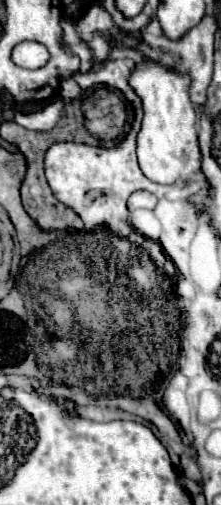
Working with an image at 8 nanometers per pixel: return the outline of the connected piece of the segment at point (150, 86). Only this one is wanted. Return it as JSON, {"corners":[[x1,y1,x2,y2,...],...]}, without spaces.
{"corners":[[145,59,131,73,131,87,143,99,143,123,137,137,139,167,147,179,163,185,191,183,193,175,201,175,201,149,197,143,195,109,189,99,189,77,159,67]]}

